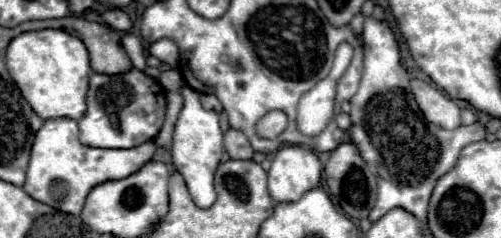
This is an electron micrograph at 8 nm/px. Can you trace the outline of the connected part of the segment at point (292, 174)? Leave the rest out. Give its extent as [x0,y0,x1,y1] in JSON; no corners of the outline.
[269,146,321,202]

